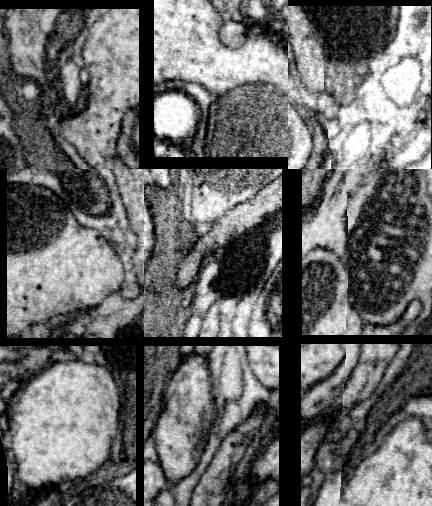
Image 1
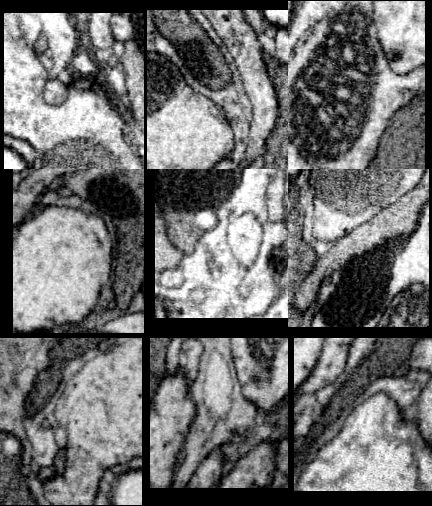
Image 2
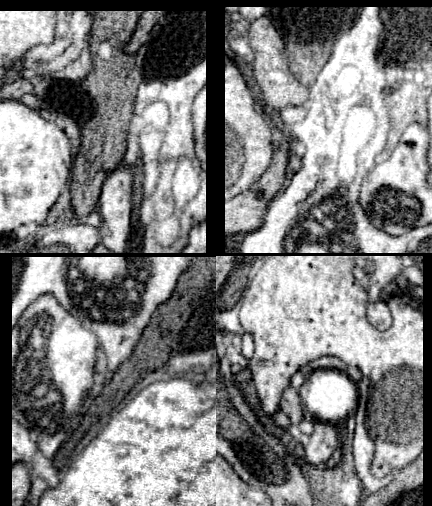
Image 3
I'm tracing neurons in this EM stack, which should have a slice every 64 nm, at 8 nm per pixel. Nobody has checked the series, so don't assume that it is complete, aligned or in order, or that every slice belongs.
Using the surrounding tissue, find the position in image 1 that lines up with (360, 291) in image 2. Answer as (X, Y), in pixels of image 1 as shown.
(241, 269)

